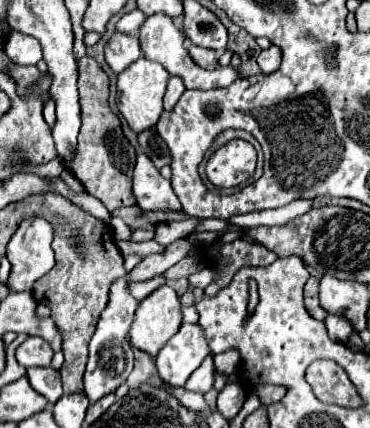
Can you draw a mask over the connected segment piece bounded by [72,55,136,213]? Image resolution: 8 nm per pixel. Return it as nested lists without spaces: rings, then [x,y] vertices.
[[[90,55],[78,59],[78,69],[82,129],[78,135],[78,145],[72,163],[84,163],[86,193],[100,199],[110,213],[120,207],[132,207],[136,205],[136,197],[132,195],[132,169],[136,163],[136,149],[124,137],[120,119],[112,113],[108,105],[108,75]]]

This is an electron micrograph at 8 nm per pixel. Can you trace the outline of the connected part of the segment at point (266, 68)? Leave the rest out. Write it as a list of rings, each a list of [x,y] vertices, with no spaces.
[[[272,45],[270,49],[266,49],[266,51],[262,51],[258,55],[258,67],[260,67],[260,71],[264,75],[274,73],[280,67],[280,61],[282,61],[282,53],[280,53],[280,49],[276,45]]]

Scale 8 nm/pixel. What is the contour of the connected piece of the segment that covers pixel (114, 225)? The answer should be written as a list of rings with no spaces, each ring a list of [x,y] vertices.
[[[113,217],[111,223],[112,235],[114,240],[118,241],[130,241],[131,240],[131,229],[118,217]]]

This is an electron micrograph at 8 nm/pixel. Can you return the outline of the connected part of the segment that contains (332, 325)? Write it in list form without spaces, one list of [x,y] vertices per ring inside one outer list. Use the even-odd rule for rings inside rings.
[[[332,315],[326,317],[326,329],[328,329],[328,337],[332,341],[340,341],[340,343],[346,343],[350,333],[354,333],[354,329],[348,329],[348,321],[346,319],[332,317]]]

